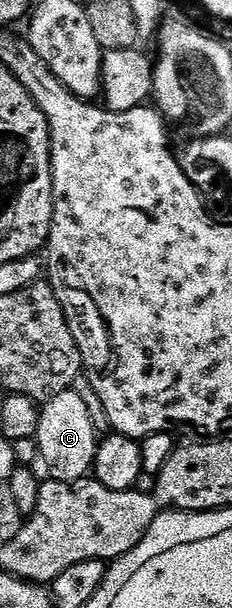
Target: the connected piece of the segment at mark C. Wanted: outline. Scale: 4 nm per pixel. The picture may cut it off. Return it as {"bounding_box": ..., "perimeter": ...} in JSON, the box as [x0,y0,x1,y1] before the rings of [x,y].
{"bounding_box":[35,389,98,482],"perimeter":[[[73,389],[54,396],[41,407],[39,428],[35,439],[41,461],[45,462],[49,477],[57,482],[73,482],[85,477],[92,468],[98,435],[93,428],[88,406],[83,396]]]}

